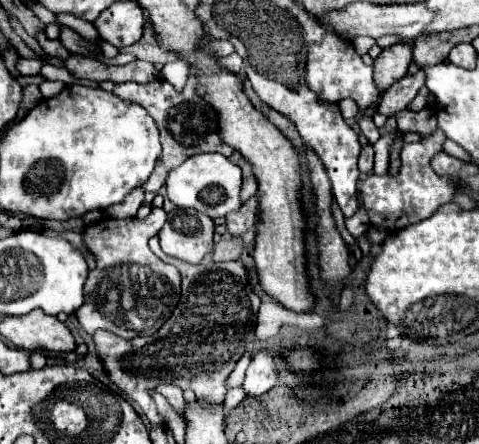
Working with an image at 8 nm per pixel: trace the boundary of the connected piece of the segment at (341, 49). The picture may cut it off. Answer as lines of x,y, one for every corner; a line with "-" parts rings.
328,33
320,43
310,43
308,47
308,59
306,59
306,85
310,91
314,91
322,101
338,103
344,97
352,97
362,111
366,111
370,105
378,99
378,89
372,79
374,67
364,65
360,55
354,51
354,45
346,39
342,39
336,33

